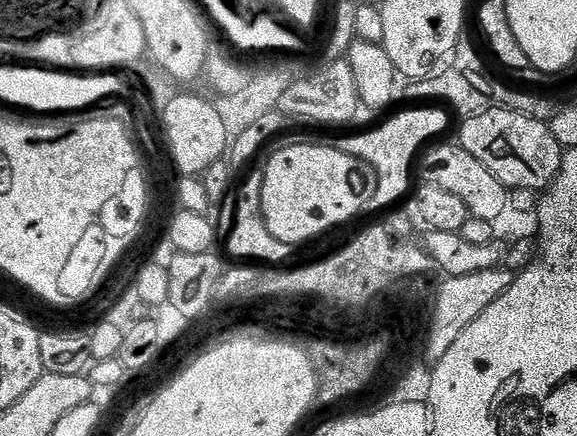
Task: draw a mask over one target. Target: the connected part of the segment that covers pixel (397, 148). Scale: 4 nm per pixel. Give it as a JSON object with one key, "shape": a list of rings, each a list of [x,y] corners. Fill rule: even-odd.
{"shape":[[[408,109],[405,113],[382,122],[369,133],[356,133],[353,137],[344,137],[338,141],[339,148],[345,153],[354,155],[371,172],[372,169],[376,172],[376,181],[374,177],[374,188],[370,193],[371,208],[373,205],[376,209],[388,209],[395,201],[403,199],[404,192],[408,189],[408,176],[412,173],[412,160],[415,159],[416,152],[418,157],[425,146],[443,138],[440,136],[448,129],[449,110],[444,109]]]}

